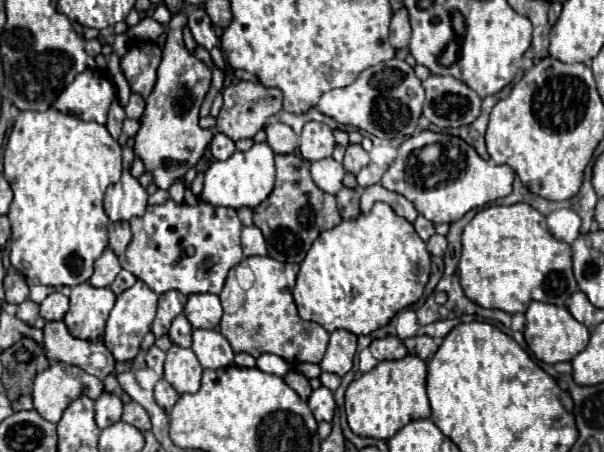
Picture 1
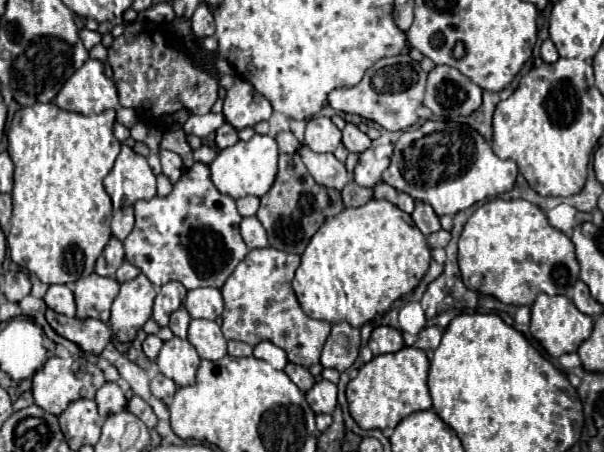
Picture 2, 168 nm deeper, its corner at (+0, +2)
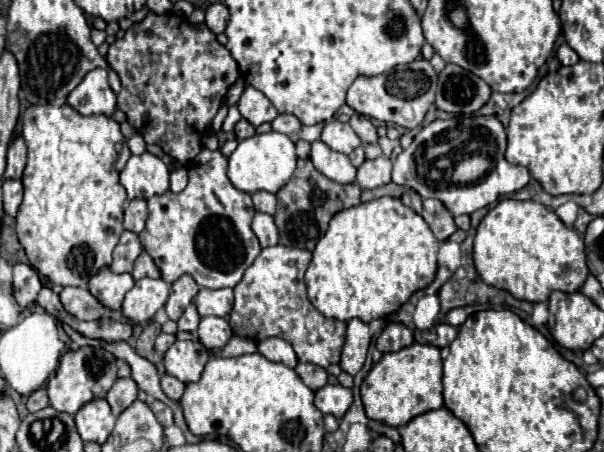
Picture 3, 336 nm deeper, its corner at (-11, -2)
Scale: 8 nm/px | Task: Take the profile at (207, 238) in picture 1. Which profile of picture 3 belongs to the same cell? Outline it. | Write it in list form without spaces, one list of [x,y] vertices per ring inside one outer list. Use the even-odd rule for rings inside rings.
[[[202,149],[200,155],[190,165],[190,179],[188,187],[182,193],[166,191],[164,195],[154,195],[148,199],[148,221],[144,231],[138,235],[144,251],[154,259],[156,267],[162,273],[166,283],[174,283],[180,275],[190,275],[200,287],[206,289],[222,289],[222,287],[236,287],[244,275],[244,271],[254,263],[260,253],[260,245],[256,235],[250,229],[254,207],[252,199],[244,191],[236,191],[226,177],[228,159],[216,149]]]

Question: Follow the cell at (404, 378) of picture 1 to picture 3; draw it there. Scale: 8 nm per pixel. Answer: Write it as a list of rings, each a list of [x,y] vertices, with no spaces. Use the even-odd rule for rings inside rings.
[[[412,343],[396,353],[384,353],[360,387],[364,411],[368,419],[402,427],[416,415],[440,409],[442,403],[442,357],[434,345]]]

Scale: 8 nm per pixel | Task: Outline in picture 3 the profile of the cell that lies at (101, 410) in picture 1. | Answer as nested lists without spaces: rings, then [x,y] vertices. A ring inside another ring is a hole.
[[[130,377],[128,379],[118,379],[106,395],[106,401],[112,407],[112,413],[118,417],[122,411],[126,411],[136,401],[136,393],[138,393],[138,387]]]

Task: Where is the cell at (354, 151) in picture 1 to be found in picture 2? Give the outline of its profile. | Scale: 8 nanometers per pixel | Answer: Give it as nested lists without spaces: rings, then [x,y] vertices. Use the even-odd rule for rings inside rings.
[[[347,123],[343,129],[343,145],[353,153],[363,153],[371,147],[371,139],[353,123]]]

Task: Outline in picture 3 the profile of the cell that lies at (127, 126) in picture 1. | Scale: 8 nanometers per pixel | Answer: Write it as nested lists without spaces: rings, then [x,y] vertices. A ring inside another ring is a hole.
[[[152,153],[132,155],[126,167],[120,171],[120,185],[132,199],[150,199],[152,195],[162,195],[168,191],[168,167],[162,159]]]

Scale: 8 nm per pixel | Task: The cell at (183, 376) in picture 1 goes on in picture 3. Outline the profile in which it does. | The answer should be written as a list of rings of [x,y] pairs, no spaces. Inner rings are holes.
[[[176,341],[164,355],[166,373],[182,383],[196,383],[208,363],[210,353],[198,341]]]

